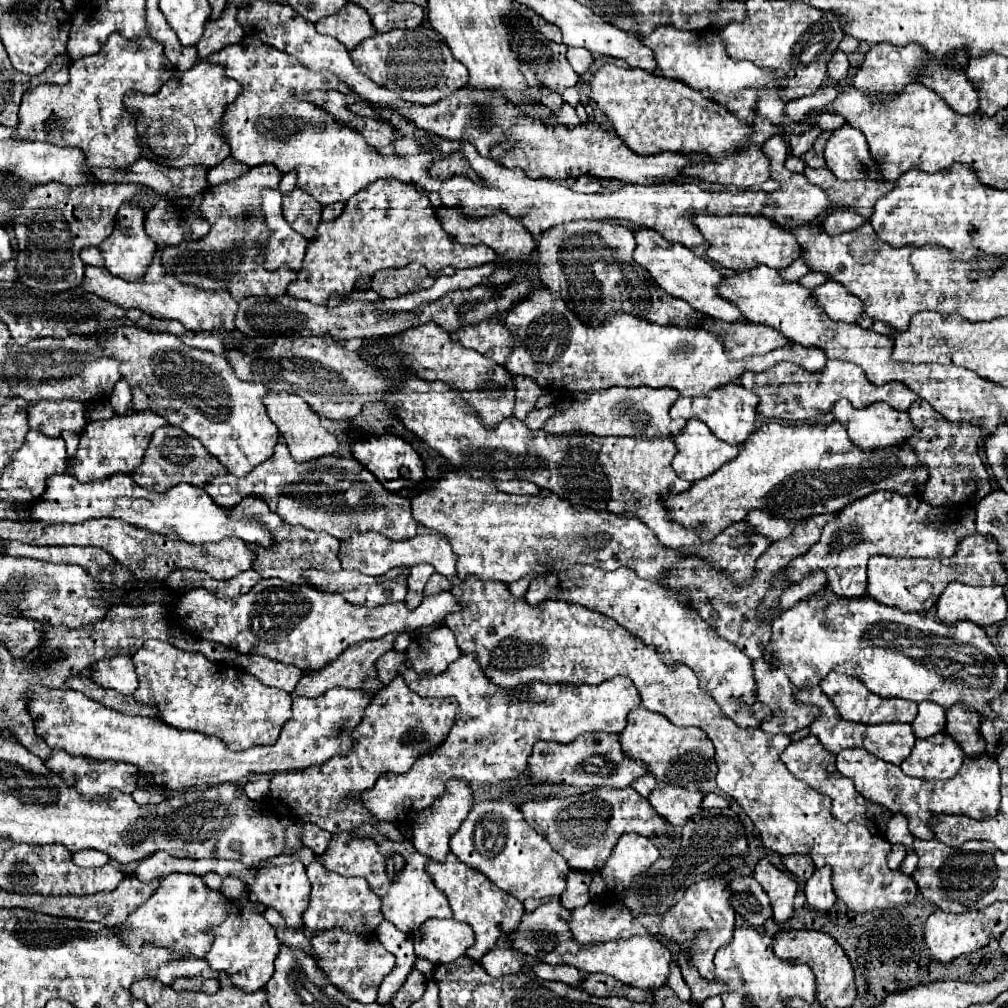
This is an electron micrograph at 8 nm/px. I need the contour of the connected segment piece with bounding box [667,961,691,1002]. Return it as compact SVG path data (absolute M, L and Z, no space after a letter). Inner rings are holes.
M671 961L670 974L667 979L667 985L677 994L682 1001L691 1000L691 991L685 983L680 968Z

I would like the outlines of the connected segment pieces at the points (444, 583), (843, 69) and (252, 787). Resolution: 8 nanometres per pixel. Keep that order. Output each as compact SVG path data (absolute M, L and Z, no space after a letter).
M433 573L427 587L425 587L425 595L433 595L433 593L441 593L441 591L449 591L453 586L459 585L461 580L457 577L449 580L445 579L443 575L437 575Z
M837 51L833 53L831 61L829 61L829 69L827 69L827 75L833 79L833 81L841 81L845 79L849 73L849 61L847 61L847 55L843 51Z
M259 779L259 781L249 781L249 783L245 785L245 793L247 793L247 795L249 795L251 799L259 801L259 799L267 797L267 793L269 793L269 781L267 781L267 779Z

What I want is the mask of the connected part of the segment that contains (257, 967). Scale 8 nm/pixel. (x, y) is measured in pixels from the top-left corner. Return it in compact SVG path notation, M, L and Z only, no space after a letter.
M243 895L241 899L233 901L237 907L231 907L231 915L213 929L215 941L211 945L211 951L207 953L207 963L213 971L225 971L231 979L231 985L253 993L267 985L267 981L273 975L273 961L279 953L279 939L275 937L275 929L265 923L265 917L255 911L255 903L249 899L249 895Z

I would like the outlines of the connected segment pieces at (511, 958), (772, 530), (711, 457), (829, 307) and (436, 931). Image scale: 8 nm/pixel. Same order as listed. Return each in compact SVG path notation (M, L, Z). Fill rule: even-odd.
M495 947L493 951L487 951L485 957L481 957L481 965L483 969L491 975L491 977L501 977L501 975L509 975L509 973L519 973L525 955L517 949L511 947Z
M751 511L745 517L745 523L751 527L753 533L761 533L767 539L771 539L773 543L779 539L785 539L789 535L793 535L793 529L797 523L803 523L805 519L781 519L781 517L773 517L769 513L763 511Z
M695 417L689 419L687 425L677 435L673 435L671 439L677 445L677 455L673 459L673 469L677 471L677 475L681 479L685 479L689 483L695 483L695 481L701 481L701 479L709 477L711 473L715 473L717 469L721 469L725 463L729 463L731 459L735 459L737 453L739 453L739 449L743 447L743 445L729 445L729 443L719 441L709 431L709 427L703 421L695 419Z
M827 281L825 285L815 287L813 295L817 305L835 321L855 323L857 317L863 313L861 299L849 295L849 291L837 281Z
M427 919L413 931L415 953L435 965L453 963L473 945L473 929L455 919Z

